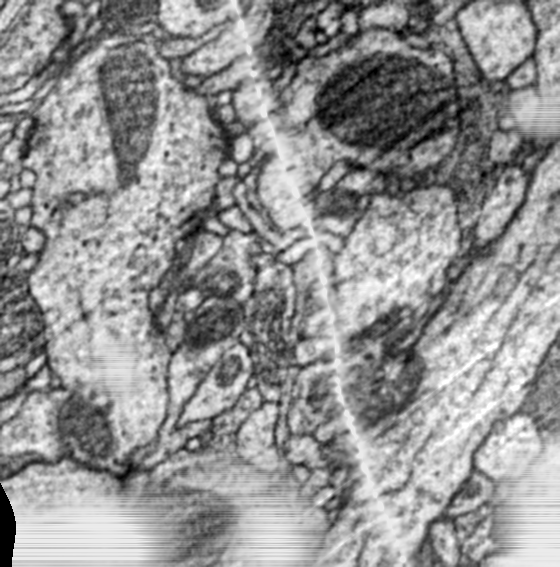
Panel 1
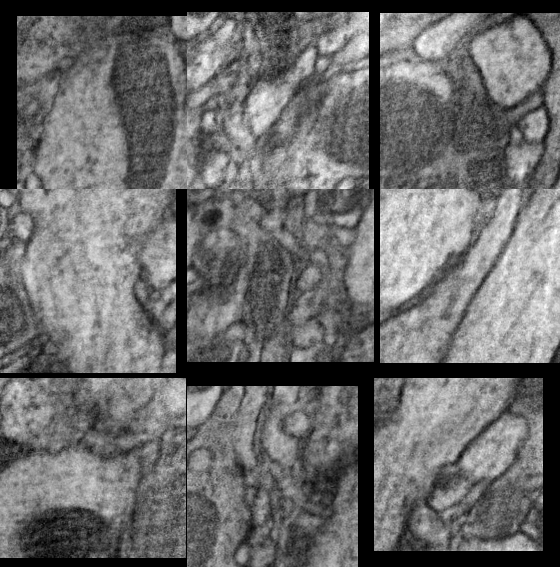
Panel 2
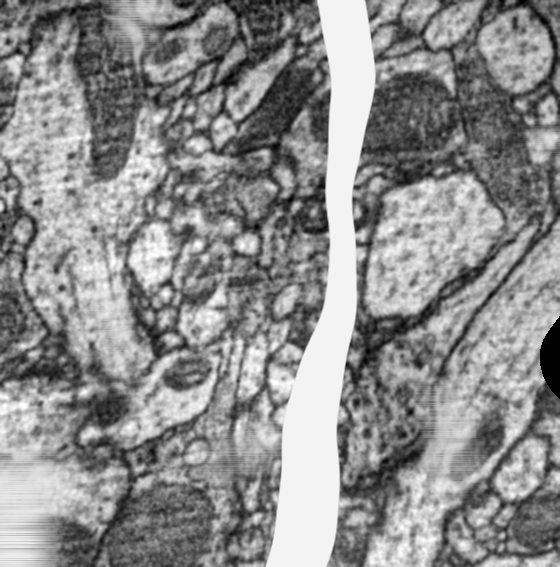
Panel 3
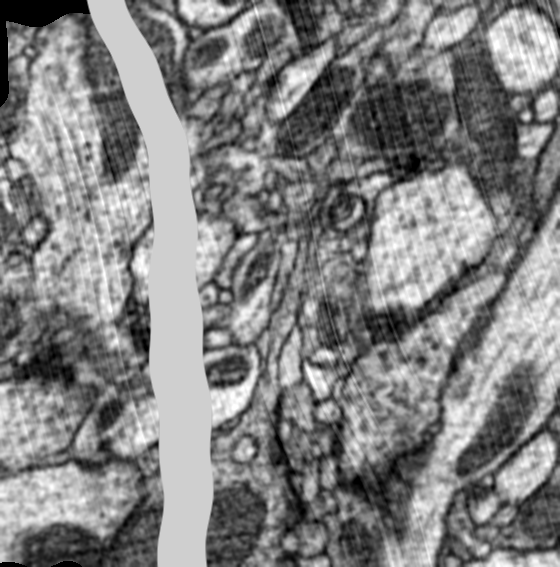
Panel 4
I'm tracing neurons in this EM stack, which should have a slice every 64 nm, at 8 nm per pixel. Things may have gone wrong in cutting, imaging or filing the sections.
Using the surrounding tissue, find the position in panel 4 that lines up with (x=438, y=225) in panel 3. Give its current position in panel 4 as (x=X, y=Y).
(x=431, y=222)

